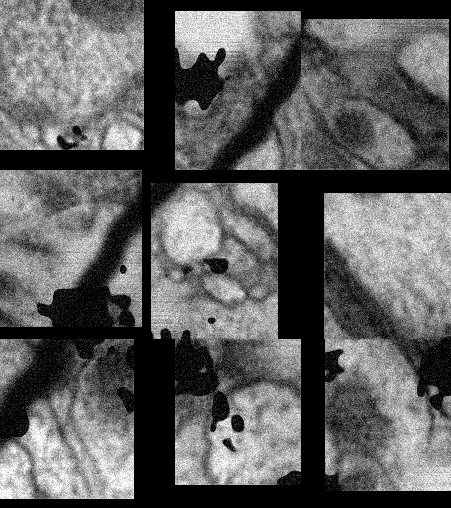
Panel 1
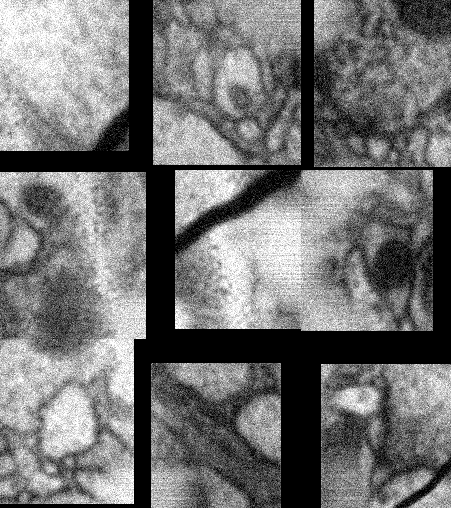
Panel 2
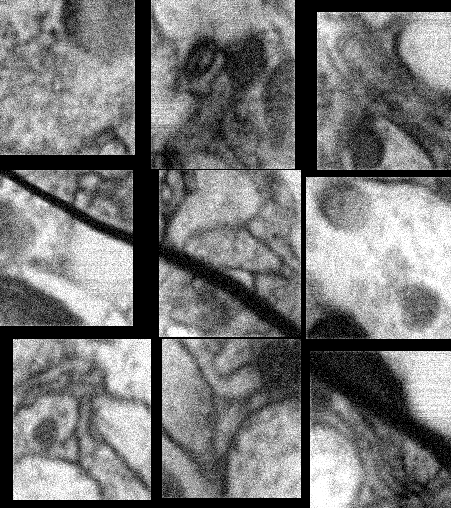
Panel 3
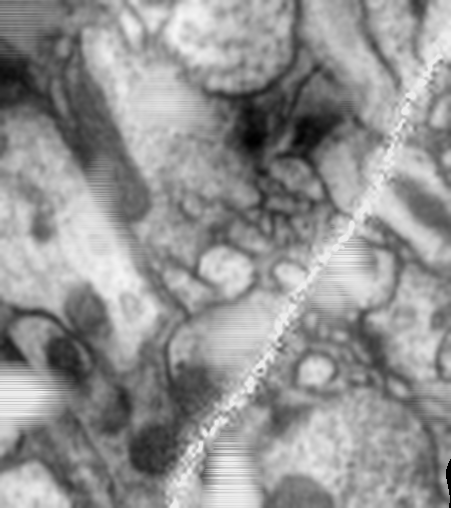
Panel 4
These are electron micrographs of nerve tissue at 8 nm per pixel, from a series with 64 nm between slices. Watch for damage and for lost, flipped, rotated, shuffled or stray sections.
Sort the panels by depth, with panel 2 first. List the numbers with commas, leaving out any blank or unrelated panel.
2, 1, 4, 3

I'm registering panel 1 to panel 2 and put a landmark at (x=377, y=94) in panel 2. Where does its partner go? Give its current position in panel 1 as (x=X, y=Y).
(x=52, y=81)

